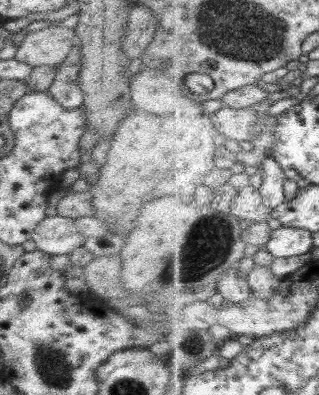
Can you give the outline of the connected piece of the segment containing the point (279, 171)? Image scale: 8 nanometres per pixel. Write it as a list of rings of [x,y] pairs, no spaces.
[[[271,156],[261,160],[261,165],[263,182],[259,189],[259,193],[263,194],[263,202],[265,202],[266,206],[275,210],[280,204],[285,202],[283,186],[285,186],[285,180],[287,180],[287,178],[283,171],[283,167]]]

